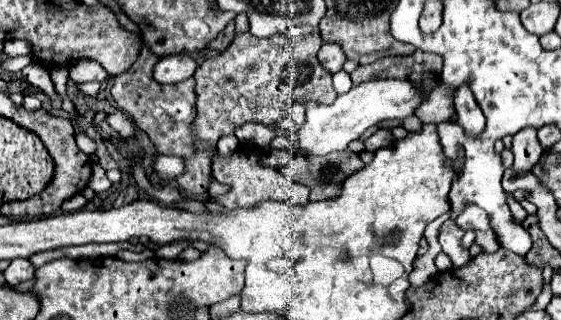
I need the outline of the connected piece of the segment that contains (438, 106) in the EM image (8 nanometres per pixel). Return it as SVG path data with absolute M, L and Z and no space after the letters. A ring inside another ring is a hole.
M438 81L438 91L430 93L430 97L424 99L424 103L420 103L420 107L416 109L416 117L422 123L442 123L452 119L454 109L450 107L450 99L446 99L446 91L450 87L446 87L442 81Z

